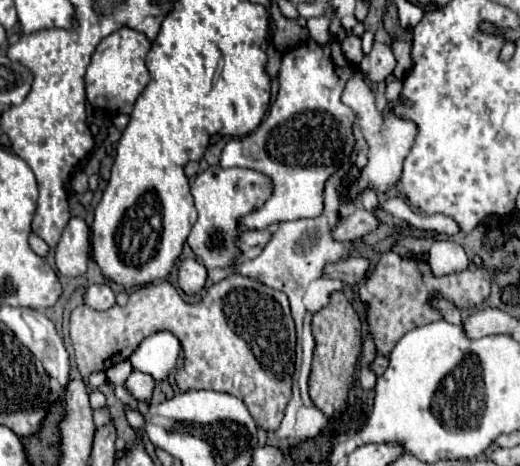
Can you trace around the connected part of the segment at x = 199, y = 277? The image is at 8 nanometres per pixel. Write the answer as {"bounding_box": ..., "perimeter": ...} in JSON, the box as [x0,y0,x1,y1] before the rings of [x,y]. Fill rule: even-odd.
{"bounding_box":[178,259,206,295],"perimeter":[[[184,259],[178,269],[178,283],[186,295],[200,293],[206,283],[206,267],[196,259]]]}

